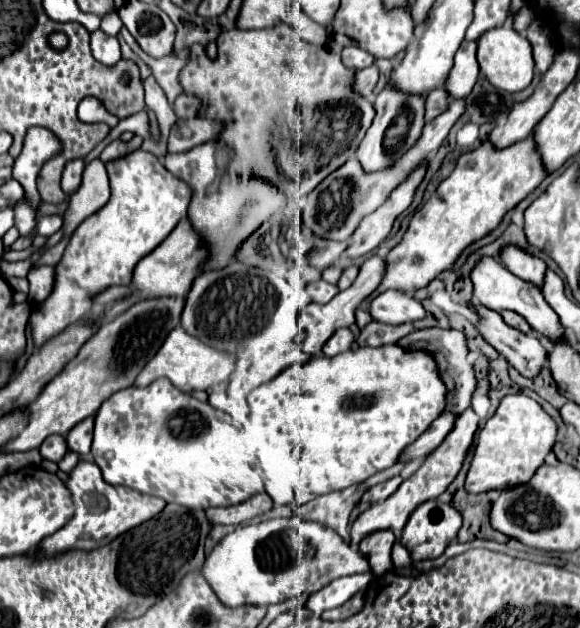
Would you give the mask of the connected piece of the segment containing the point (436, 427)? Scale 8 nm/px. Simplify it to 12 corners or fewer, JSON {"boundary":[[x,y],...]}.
{"boundary":[[445,412],[419,440],[405,448],[401,460],[427,456],[453,430],[457,414]]}

